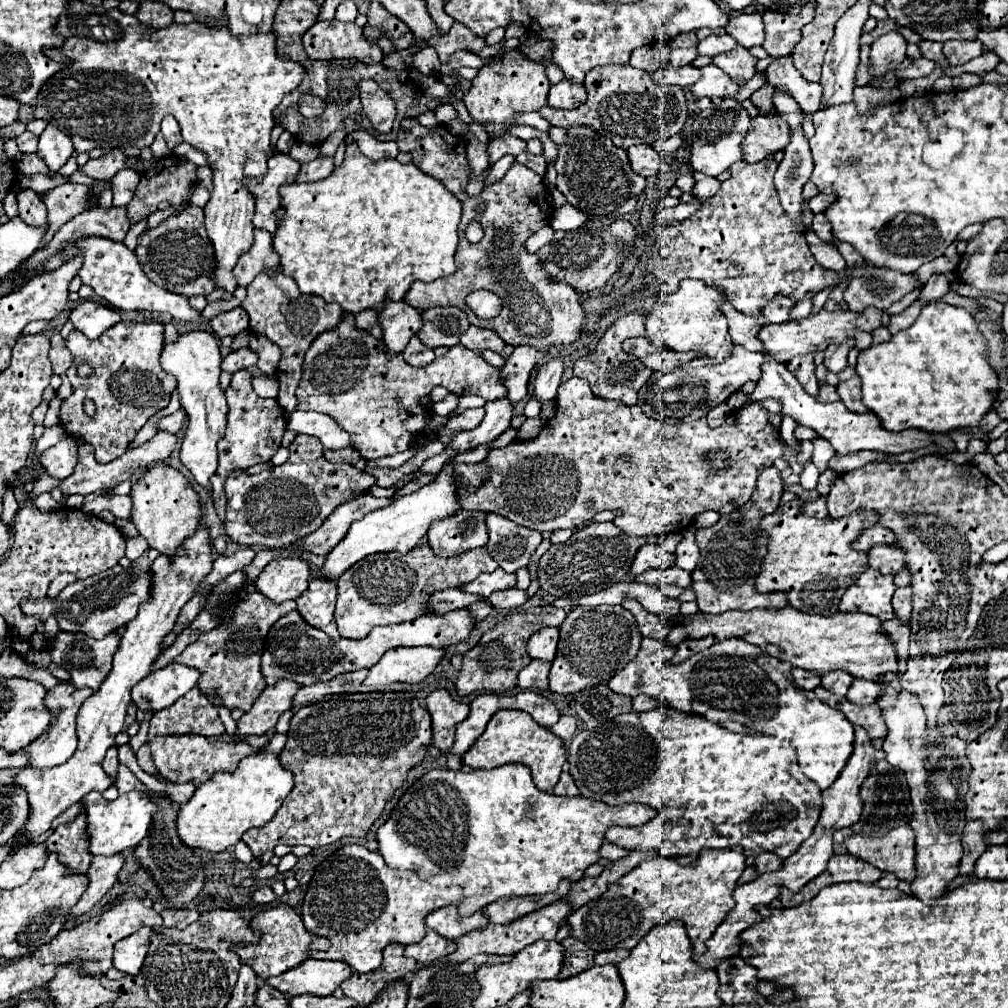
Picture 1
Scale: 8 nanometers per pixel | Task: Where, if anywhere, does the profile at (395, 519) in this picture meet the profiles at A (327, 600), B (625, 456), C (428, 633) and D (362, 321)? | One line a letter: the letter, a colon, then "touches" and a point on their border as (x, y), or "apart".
A: touches (325, 579)
B: touches (470, 485)
C: apart
D: apart

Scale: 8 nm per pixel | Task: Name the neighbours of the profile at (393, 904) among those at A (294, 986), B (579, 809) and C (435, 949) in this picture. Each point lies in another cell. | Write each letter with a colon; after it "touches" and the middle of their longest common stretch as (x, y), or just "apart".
A: touches (346, 963)
B: touches (385, 861)
C: touches (419, 941)

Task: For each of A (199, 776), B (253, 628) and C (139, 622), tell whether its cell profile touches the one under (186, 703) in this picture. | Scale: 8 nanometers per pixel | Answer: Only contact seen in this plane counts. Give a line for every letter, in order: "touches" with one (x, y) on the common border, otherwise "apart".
A: touches (182, 734)
B: touches (202, 693)
C: apart

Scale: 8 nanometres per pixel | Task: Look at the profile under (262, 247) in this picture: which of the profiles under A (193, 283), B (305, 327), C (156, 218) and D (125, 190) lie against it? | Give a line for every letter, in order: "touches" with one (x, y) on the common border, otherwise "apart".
A: apart
B: touches (260, 272)
C: apart
D: apart

